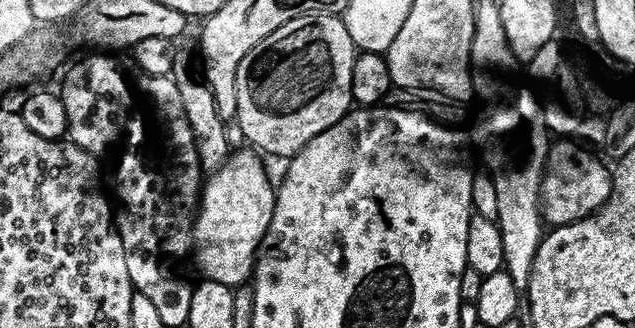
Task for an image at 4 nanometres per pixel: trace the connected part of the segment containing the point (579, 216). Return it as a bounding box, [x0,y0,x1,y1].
[541,142,613,226]

